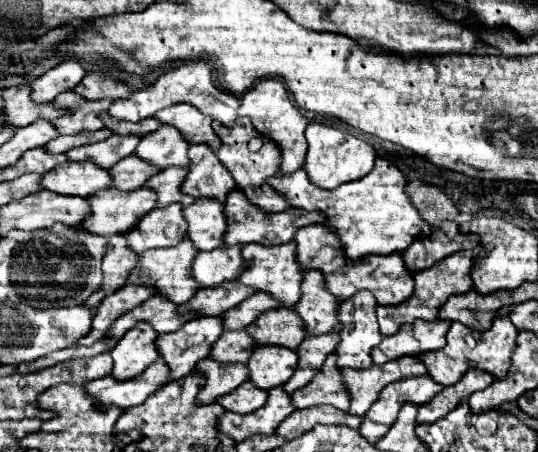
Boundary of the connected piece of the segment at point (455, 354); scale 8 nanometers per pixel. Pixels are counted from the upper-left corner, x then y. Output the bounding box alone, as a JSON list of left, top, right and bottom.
[420,317,518,387]

